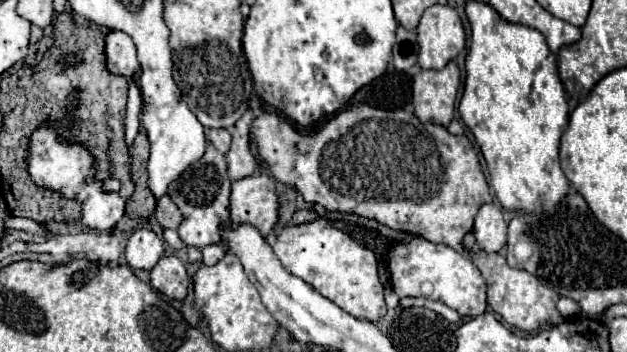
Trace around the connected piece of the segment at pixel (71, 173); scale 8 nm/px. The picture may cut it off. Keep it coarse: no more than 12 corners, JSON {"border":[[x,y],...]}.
{"border":[[32,133],[28,173],[82,203],[82,223],[112,231],[118,193],[94,179],[94,159],[56,137]]}

